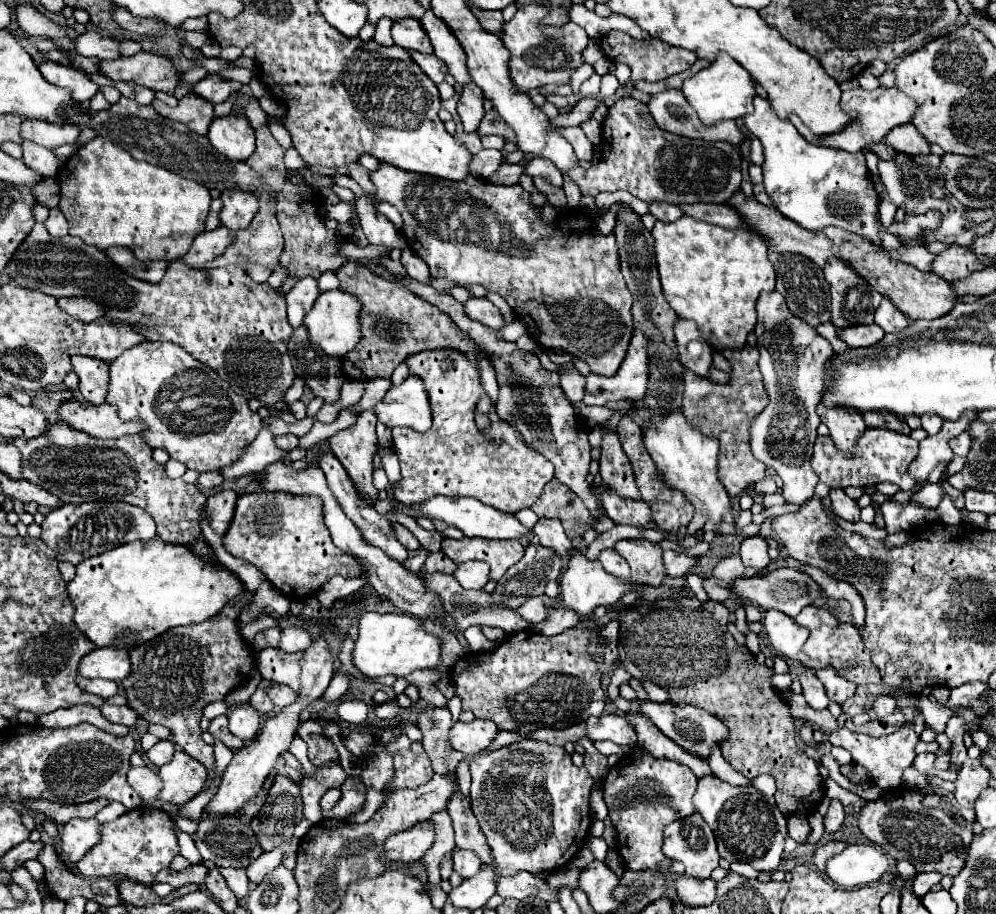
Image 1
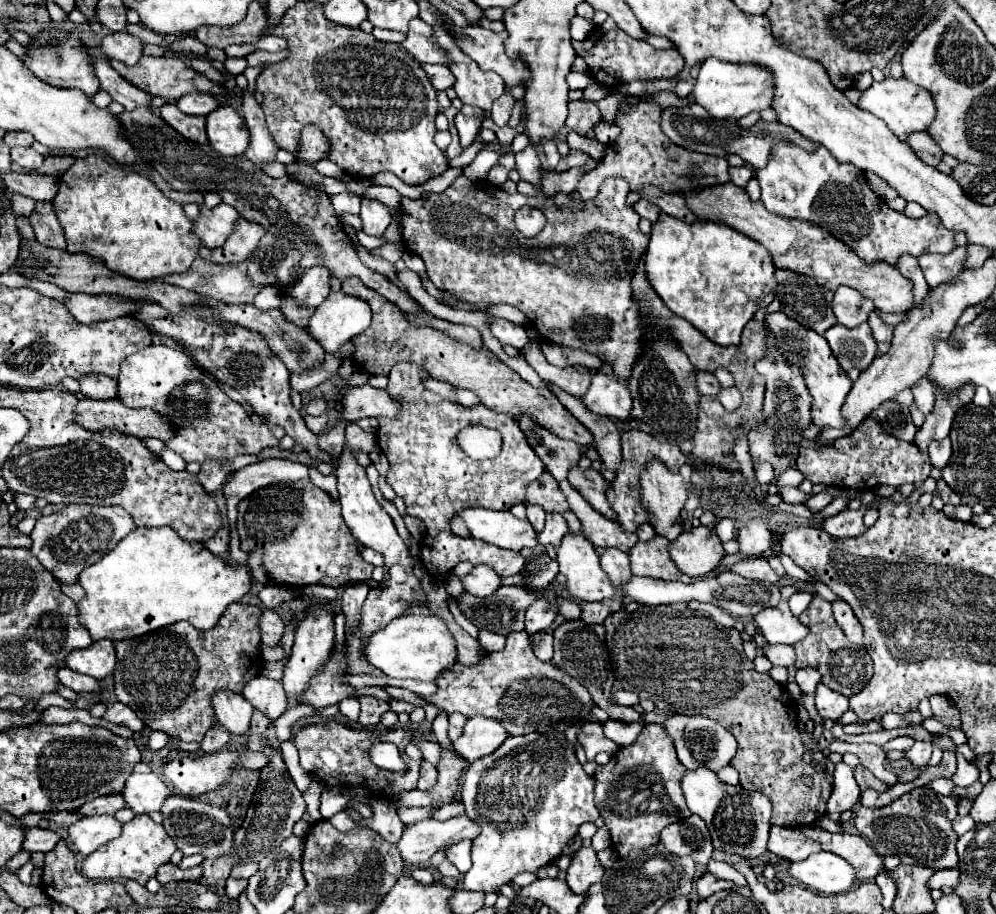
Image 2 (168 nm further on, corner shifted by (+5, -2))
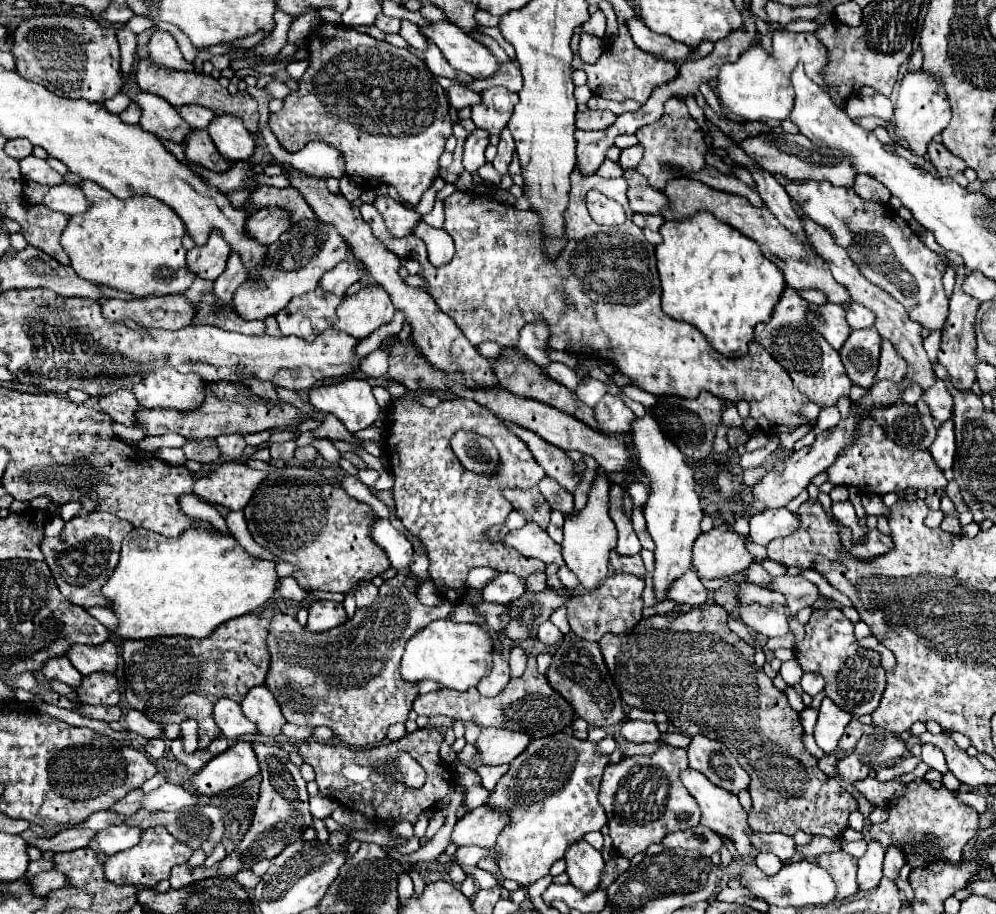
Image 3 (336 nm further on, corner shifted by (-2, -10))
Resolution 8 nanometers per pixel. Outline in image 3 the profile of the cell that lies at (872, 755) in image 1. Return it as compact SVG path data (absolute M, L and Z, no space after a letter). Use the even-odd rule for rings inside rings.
M884 766L884 768L878 768L878 780L880 782L888 782L888 780L892 780L892 778L896 778L896 776L902 776L904 774L904 770L902 770L902 766Z

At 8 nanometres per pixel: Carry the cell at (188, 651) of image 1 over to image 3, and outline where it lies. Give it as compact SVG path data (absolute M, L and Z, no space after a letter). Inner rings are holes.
M244 614L220 624L220 628L204 640L190 636L126 640L122 658L126 680L124 698L128 706L142 710L160 726L182 724L194 718L198 722L198 748L206 748L220 736L220 728L212 718L214 702L229 697L240 703L250 688L264 684L270 666L268 628L268 618Z

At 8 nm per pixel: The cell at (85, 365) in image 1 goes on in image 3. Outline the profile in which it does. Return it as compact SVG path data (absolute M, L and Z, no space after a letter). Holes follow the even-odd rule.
M118 390L106 396L98 398L98 406L102 412L106 412L114 422L134 426L134 412L138 408L138 400L132 394L132 390Z

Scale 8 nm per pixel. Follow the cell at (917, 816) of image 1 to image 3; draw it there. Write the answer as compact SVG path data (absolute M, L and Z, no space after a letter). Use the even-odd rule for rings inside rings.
M920 778L908 784L904 796L890 800L888 812L890 818L882 824L872 824L868 834L872 840L880 842L882 848L900 848L912 868L924 868L932 862L958 864L962 860L964 846L978 832L978 812L974 808L958 802L950 790L936 790Z

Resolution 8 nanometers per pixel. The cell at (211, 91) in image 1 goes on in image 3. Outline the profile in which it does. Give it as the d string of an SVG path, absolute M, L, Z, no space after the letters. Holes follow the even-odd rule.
M188 104L188 106L182 106L180 108L180 116L192 126L192 128L206 128L212 118L216 116L212 110L208 108L200 108L200 106L194 106L194 104Z

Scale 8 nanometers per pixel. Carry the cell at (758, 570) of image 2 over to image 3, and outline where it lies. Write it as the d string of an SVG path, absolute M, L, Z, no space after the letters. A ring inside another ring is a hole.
M788 574L776 576L776 578L772 578L770 586L774 590L778 590L780 594L784 594L788 612L792 616L798 614L798 610L802 610L806 606L812 606L818 598L818 588L812 582L808 582L800 576L788 576Z

